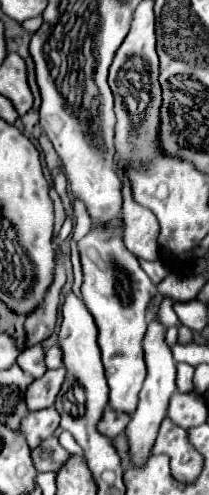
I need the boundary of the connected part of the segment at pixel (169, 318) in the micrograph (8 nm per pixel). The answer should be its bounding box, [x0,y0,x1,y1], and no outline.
[158,298,176,326]

